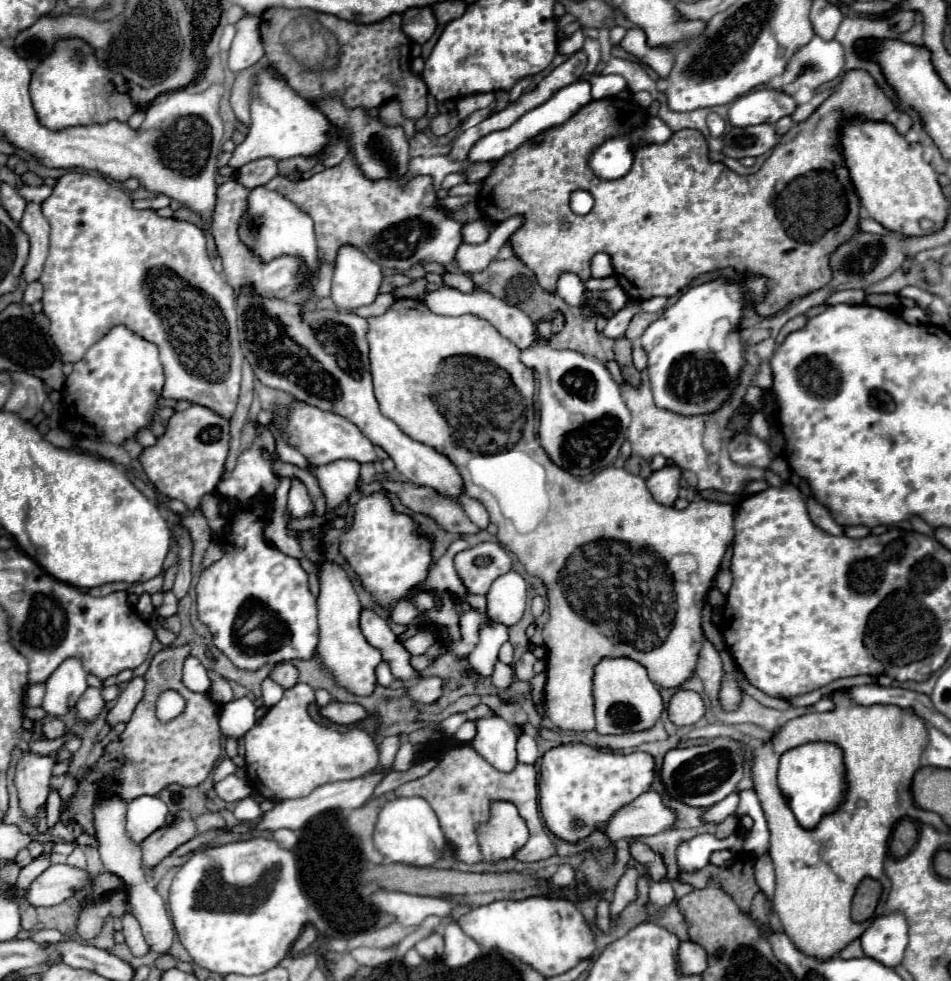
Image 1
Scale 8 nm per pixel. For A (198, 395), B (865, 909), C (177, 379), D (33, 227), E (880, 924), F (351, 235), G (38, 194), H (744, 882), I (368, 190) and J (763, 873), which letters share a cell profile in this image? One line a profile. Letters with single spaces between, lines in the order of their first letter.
A C
B
D
E
F I
G
H
J

